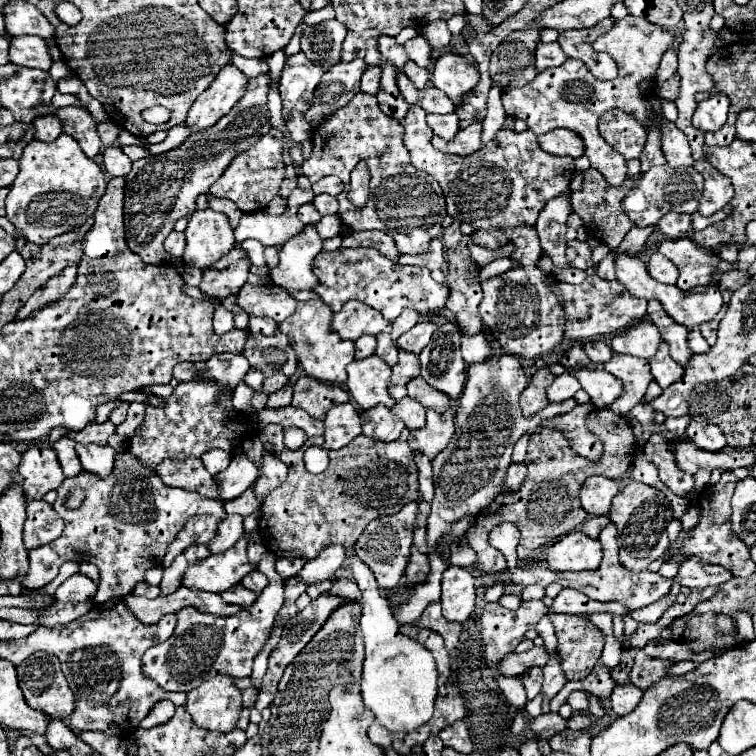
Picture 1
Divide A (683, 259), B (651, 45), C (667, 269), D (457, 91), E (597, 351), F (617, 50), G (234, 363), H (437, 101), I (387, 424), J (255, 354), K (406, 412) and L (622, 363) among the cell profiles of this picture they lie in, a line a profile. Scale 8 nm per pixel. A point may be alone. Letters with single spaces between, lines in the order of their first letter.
A
B F
C
D
E
G
H
I
J
K
L

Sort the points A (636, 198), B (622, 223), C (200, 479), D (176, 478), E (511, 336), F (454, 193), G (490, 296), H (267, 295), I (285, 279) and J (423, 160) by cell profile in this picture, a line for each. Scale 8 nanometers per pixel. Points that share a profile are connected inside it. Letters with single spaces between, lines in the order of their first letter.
A
B
C D
E G
F J
H
I

